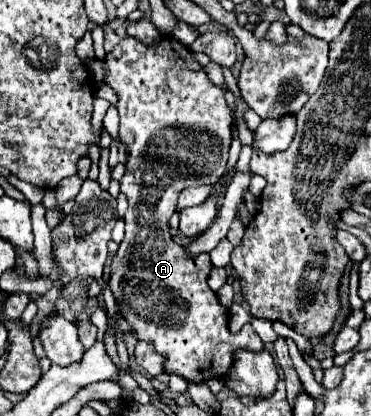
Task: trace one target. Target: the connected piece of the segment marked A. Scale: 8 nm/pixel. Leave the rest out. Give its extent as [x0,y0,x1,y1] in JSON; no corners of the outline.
[88,34,262,382]

